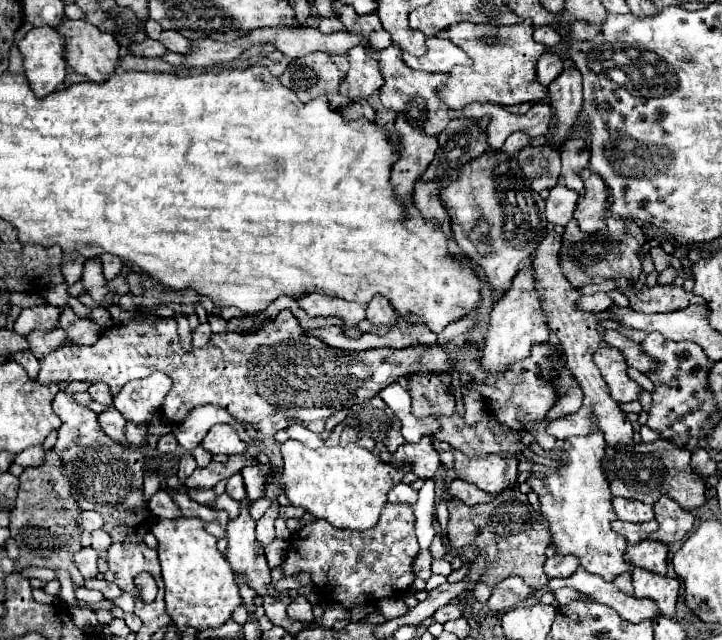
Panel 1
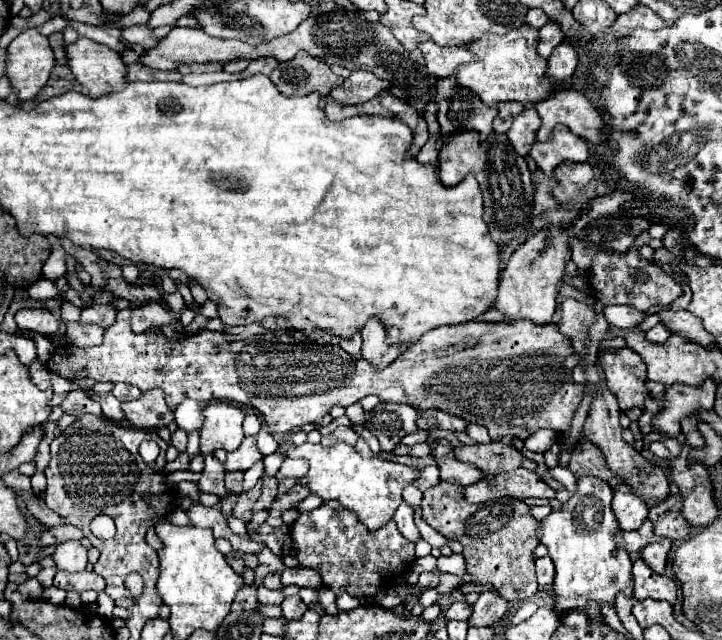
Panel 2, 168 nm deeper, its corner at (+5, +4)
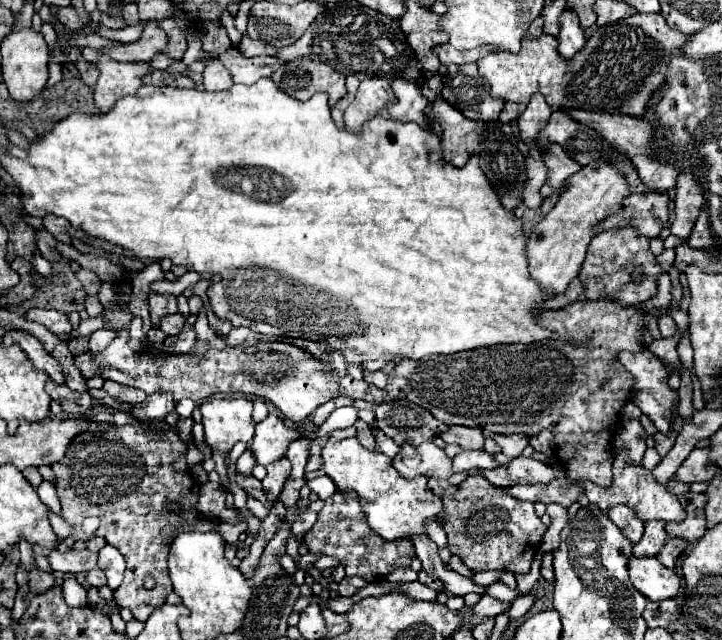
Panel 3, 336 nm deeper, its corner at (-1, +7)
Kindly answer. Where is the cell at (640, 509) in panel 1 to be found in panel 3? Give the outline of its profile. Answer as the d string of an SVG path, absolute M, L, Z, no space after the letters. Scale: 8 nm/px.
M617 504L609 510L609 518L621 528L621 532L631 540L631 542L639 542L641 536L643 536L643 528L645 528L645 522L639 520L637 512L627 506L627 504Z

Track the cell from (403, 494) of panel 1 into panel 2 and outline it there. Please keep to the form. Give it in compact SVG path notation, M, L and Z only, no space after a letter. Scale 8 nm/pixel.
M401 503L401 507L395 511L395 523L397 523L397 529L401 531L401 535L405 535L405 539L409 539L411 543L417 543L421 539L419 535L419 529L413 521L413 509L407 505L407 503Z

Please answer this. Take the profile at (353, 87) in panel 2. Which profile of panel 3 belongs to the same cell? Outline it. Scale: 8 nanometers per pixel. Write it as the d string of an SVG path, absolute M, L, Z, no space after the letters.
M365 78L359 84L359 90L353 102L345 110L345 128L359 132L365 120L379 114L379 110L393 100L395 100L395 94L391 90L391 84L385 78Z

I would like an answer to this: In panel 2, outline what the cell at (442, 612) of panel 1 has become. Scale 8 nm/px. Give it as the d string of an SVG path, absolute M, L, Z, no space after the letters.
M453 603L445 611L445 617L447 619L457 619L457 621L467 621L469 615L471 615L471 605L469 603Z

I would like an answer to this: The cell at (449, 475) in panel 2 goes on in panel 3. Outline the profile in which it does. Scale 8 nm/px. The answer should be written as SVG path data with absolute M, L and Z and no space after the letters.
M427 440L421 446L403 444L401 452L393 458L393 466L403 478L415 478L419 474L427 478L437 476L453 486L459 486L469 476L469 472L455 474L451 470L451 458L433 440Z

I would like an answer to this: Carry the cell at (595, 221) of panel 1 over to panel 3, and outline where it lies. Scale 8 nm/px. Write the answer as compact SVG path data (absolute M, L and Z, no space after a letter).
M551 148L549 152L543 152L543 160L549 168L549 178L541 188L543 198L561 196L561 192L565 192L567 180L583 168L581 164L575 164L575 160L563 148Z

